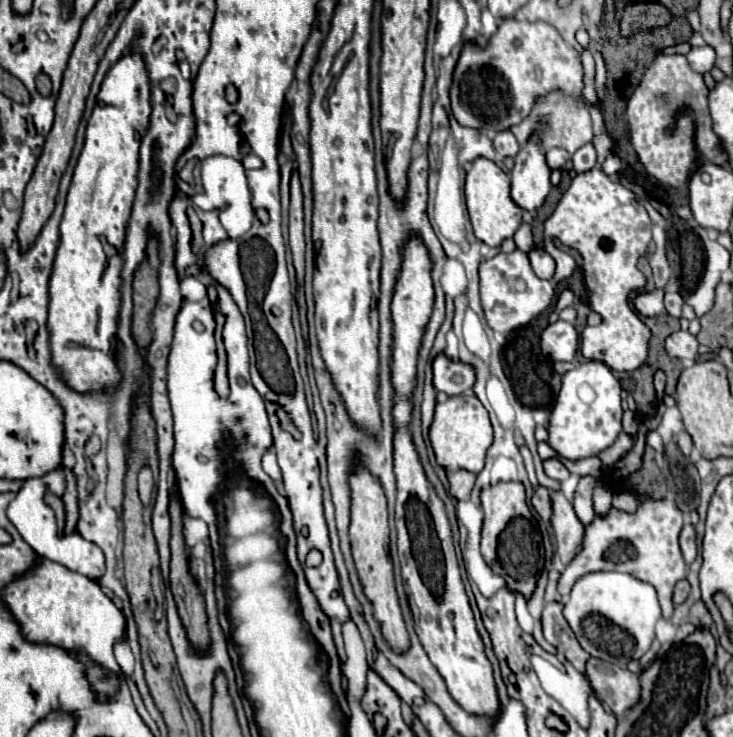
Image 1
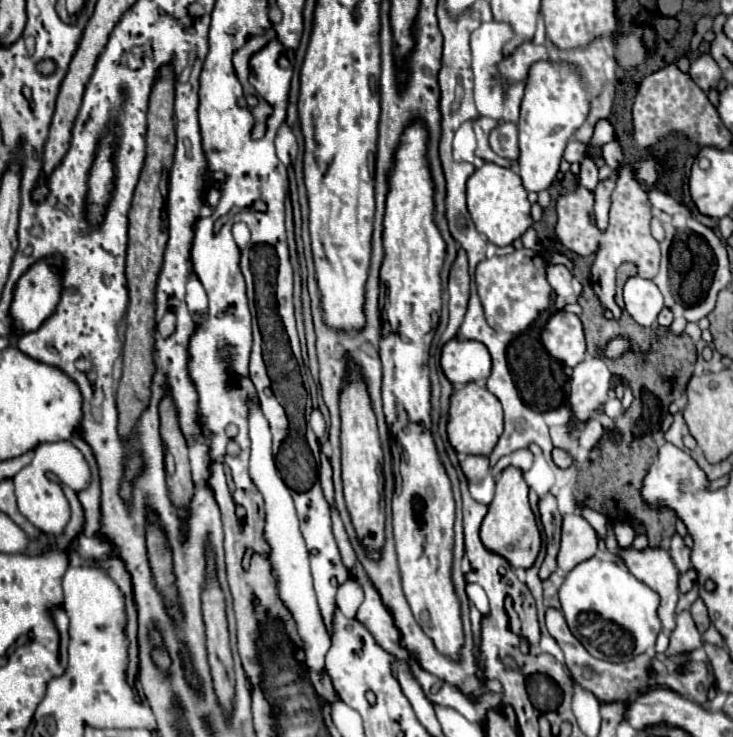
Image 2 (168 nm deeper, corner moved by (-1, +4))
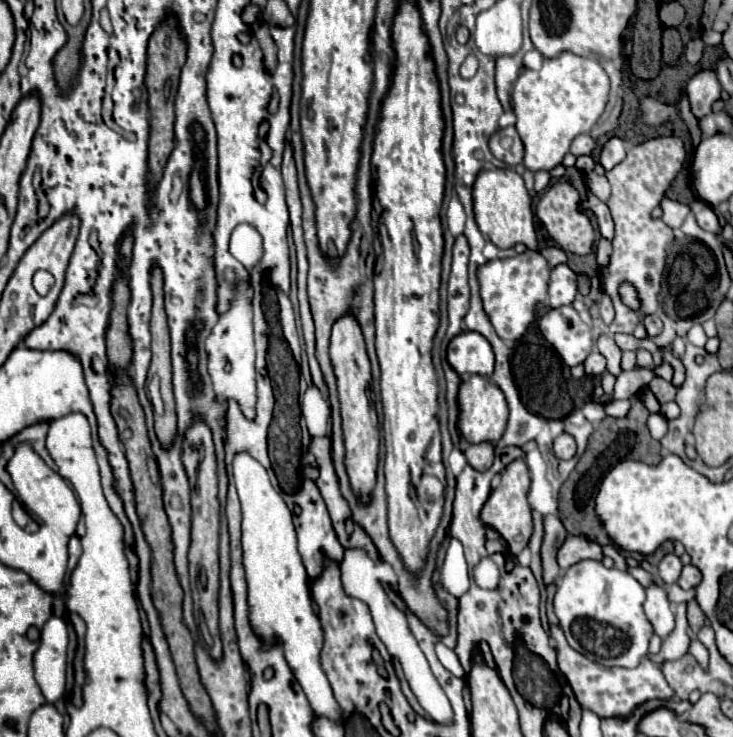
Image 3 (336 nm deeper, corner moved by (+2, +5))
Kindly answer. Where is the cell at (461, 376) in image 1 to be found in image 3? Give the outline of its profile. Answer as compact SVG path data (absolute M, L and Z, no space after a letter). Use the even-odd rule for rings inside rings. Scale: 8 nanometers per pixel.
M460 333L448 345L448 361L456 373L478 373L490 377L494 371L494 351L480 333Z

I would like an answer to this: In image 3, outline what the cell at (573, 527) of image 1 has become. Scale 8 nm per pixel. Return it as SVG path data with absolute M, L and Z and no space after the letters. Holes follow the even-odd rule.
M568 537L558 551L558 563L562 569L568 569L570 565L576 565L584 559L602 561L602 557L602 547L594 541L588 541L586 537Z

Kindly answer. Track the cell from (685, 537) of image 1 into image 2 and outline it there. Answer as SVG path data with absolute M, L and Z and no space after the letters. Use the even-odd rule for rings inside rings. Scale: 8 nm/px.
M677 532L671 538L669 552L671 552L671 558L673 558L679 572L685 572L691 568L691 548L683 542L683 538Z

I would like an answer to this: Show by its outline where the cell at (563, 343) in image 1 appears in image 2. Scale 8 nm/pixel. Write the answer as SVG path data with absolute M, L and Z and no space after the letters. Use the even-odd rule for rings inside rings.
M557 312L551 316L541 332L543 346L549 356L565 366L577 366L585 358L585 336L581 320L569 312Z

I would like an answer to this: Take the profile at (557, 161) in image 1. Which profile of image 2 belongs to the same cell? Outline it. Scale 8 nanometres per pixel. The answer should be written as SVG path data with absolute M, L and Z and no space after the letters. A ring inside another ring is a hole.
M569 140L565 146L565 152L563 152L563 158L567 162L579 162L585 156L585 150L587 150L587 144L581 144L577 140Z

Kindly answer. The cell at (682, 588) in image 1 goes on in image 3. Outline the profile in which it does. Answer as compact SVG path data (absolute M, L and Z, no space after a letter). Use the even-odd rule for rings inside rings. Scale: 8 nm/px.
M684 565L682 575L680 575L680 579L678 579L678 585L680 585L682 589L692 589L692 587L696 587L700 581L702 581L702 573L700 573L694 565Z

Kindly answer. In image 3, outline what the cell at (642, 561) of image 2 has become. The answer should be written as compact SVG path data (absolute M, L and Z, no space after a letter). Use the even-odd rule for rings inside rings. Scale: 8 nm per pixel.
M650 585L646 589L644 611L646 611L648 621L654 627L654 633L660 639L666 639L668 633L674 629L674 613L670 609L670 601L662 585Z

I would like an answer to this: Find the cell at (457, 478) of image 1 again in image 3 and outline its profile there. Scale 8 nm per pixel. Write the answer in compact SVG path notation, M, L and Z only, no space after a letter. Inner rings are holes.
M478 443L478 445L470 445L464 451L468 463L476 469L476 471L486 471L492 461L494 461L494 447L490 443Z

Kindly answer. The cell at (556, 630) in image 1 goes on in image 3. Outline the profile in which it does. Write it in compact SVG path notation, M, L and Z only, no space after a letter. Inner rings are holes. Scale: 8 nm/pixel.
M550 627L552 637L556 639L556 651L558 651L558 667L568 679L578 703L582 709L588 709L596 713L600 719L608 717L630 717L632 711L650 699L670 699L674 693L668 687L660 667L644 657L638 667L626 669L626 667L602 667L594 661L588 661L584 655L574 651L560 627Z

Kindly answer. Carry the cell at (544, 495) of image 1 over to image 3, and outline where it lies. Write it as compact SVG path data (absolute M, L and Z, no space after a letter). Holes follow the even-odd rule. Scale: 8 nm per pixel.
M556 515L544 517L544 543L542 543L542 567L544 567L544 583L550 585L558 579L560 567L556 563L556 553L566 539L566 529Z

